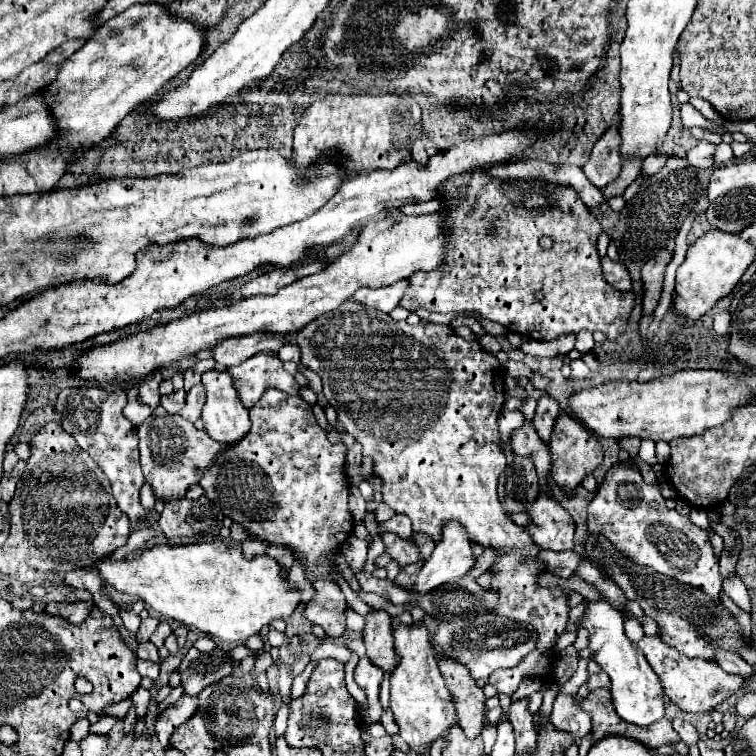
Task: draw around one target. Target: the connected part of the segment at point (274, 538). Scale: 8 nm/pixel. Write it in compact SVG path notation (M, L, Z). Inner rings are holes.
M267 389L251 409L249 435L217 457L199 481L205 495L253 537L307 555L307 571L317 593L307 603L305 617L321 625L331 639L343 637L347 629L347 601L337 583L329 579L329 575L337 575L337 569L327 559L353 531L353 519L347 507L349 483L345 477L345 451L347 447L343 443L329 443L325 431L315 421L311 405L299 395Z

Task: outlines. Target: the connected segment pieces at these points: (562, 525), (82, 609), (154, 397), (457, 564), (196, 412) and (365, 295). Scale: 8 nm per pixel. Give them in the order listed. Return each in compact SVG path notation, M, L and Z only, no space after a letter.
M541 493L531 505L529 515L533 523L527 525L527 531L541 549L557 553L561 549L573 549L575 521L553 497L545 497Z
M61 601L61 603L47 603L45 611L49 615L61 615L61 617L69 619L71 623L83 623L91 611L91 605L93 605L93 601L87 601L87 603L65 603L65 601Z
M153 371L145 381L141 381L139 385L139 401L147 407L151 407L151 411L155 411L159 407L159 383L163 381L161 371Z
M457 521L443 525L443 539L435 545L433 555L423 565L411 591L429 593L449 581L457 581L475 565L467 531Z
M199 383L199 385L193 385L187 393L187 401L185 401L185 407L181 409L181 417L185 417L187 421L195 423L199 417L201 417L201 409L205 405L205 387Z
M397 281L397 283L393 283L389 287L381 287L381 289L357 289L357 293L353 293L351 299L357 303L363 303L367 307L379 309L383 313L389 313L399 305L405 289L407 289L407 281Z

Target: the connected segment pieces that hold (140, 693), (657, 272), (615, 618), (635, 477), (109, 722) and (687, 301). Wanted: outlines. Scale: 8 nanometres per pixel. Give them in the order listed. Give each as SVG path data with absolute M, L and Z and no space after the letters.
M139 687L130 698L133 702L138 719L145 717L148 705L152 699L149 690Z
M663 249L655 257L651 257L641 267L641 281L643 281L643 315L651 315L659 303L661 287L663 287L663 273L671 261L671 251Z
M605 601L589 603L585 609L583 625L589 631L589 647L593 649L591 659L597 661L601 669L611 677L611 683L613 683L611 695L613 695L613 707L617 715L623 721L639 725L639 727L649 727L651 723L659 721L665 715L661 681L657 681L657 675L645 661L637 643L633 643L625 635L622 614L611 605L605 605Z
M619 461L605 473L601 489L589 503L587 525L589 533L605 535L633 563L651 567L679 583L699 587L711 601L719 597L723 577L719 573L719 559L711 547L709 533L695 527L689 517L681 517L677 511L667 509L659 483L647 485L629 461Z
M102 716L100 720L90 726L90 733L107 734L117 723L117 719L111 719L111 716Z
M715 229L699 237L695 243L689 245L685 261L677 269L675 299L673 299L675 313L691 321L697 321L703 315L707 315L719 299L727 297L733 291L745 269L751 265L753 257L755 257L755 247L745 239L741 239L739 235Z

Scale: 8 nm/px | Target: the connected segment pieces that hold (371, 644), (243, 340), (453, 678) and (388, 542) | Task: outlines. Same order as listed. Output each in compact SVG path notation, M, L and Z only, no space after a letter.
M373 611L365 619L367 623L363 629L363 641L367 647L367 657L379 669L391 673L393 665L397 665L397 653L393 653L391 617L385 611Z
M255 333L253 337L231 337L225 339L221 345L213 347L213 359L217 363L223 363L227 367L239 365L247 361L249 357L271 351L277 353L285 343L291 343L293 337L273 337L273 333Z
M451 659L439 661L439 671L445 679L449 693L453 695L457 721L461 723L461 729L469 739L479 737L483 729L483 707L485 707L485 695L481 687L477 687L477 683L471 679L469 669L465 669L465 665L459 665L457 661Z
M381 533L379 535L385 543L385 553L399 563L399 567L405 567L405 565L411 565L415 561L419 561L419 547L415 543L409 543L409 541L403 541L399 539L397 533Z

